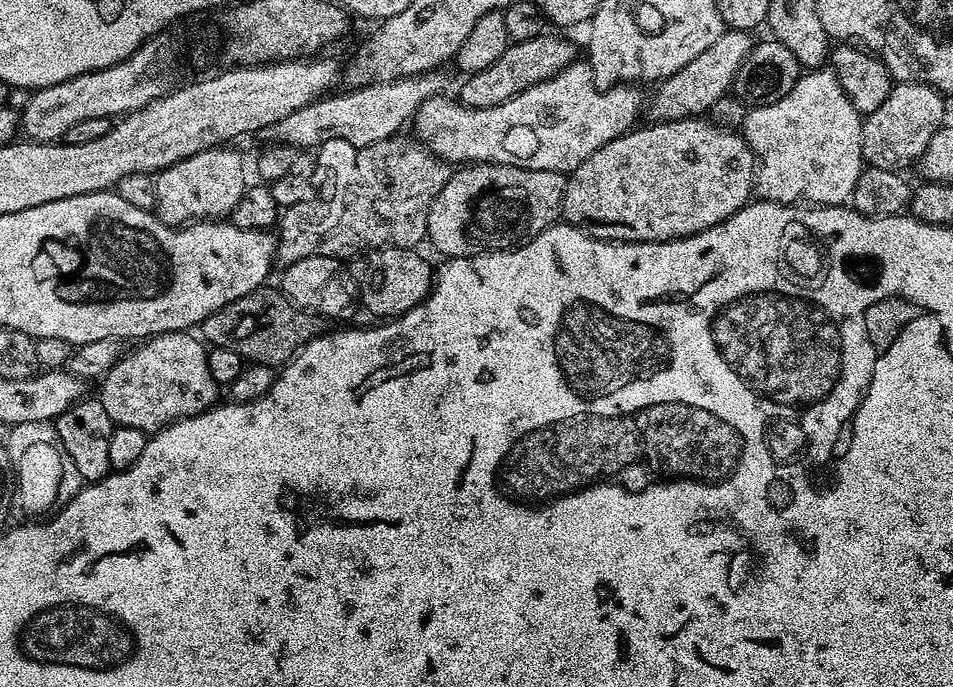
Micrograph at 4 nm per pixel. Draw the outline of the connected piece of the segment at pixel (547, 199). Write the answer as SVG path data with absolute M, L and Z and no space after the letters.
M469 164L457 167L428 211L427 243L432 243L444 258L519 248L525 240L531 240L561 219L565 183L565 173L550 170L515 168L509 164Z

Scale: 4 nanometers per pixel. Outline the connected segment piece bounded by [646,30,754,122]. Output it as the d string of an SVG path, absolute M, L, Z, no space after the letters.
M725 30L716 41L711 42L708 49L698 54L696 58L690 58L682 70L678 70L673 76L668 76L655 85L656 93L652 101L647 101L646 112L653 121L661 120L691 120L703 117L711 113L714 102L718 98L729 95L732 92L732 83L746 58L750 54L754 43L752 32L734 32Z

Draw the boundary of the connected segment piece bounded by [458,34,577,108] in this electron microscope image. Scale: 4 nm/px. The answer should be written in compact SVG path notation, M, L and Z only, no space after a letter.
M545 34L538 38L530 38L526 42L509 43L507 50L486 70L478 70L467 77L468 80L460 88L458 99L460 103L471 108L485 108L486 106L498 106L534 86L538 82L546 82L554 78L566 66L570 66L575 60L576 48L564 36L551 36Z

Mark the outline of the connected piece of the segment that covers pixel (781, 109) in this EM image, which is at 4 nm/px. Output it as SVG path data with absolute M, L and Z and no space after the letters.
M831 67L805 71L790 94L778 98L778 102L749 107L744 115L742 135L756 155L755 191L763 199L774 200L778 204L847 205L851 201L854 185L866 167L862 154L863 125L862 113L854 110L850 98L846 98L842 86L838 86L838 78Z

